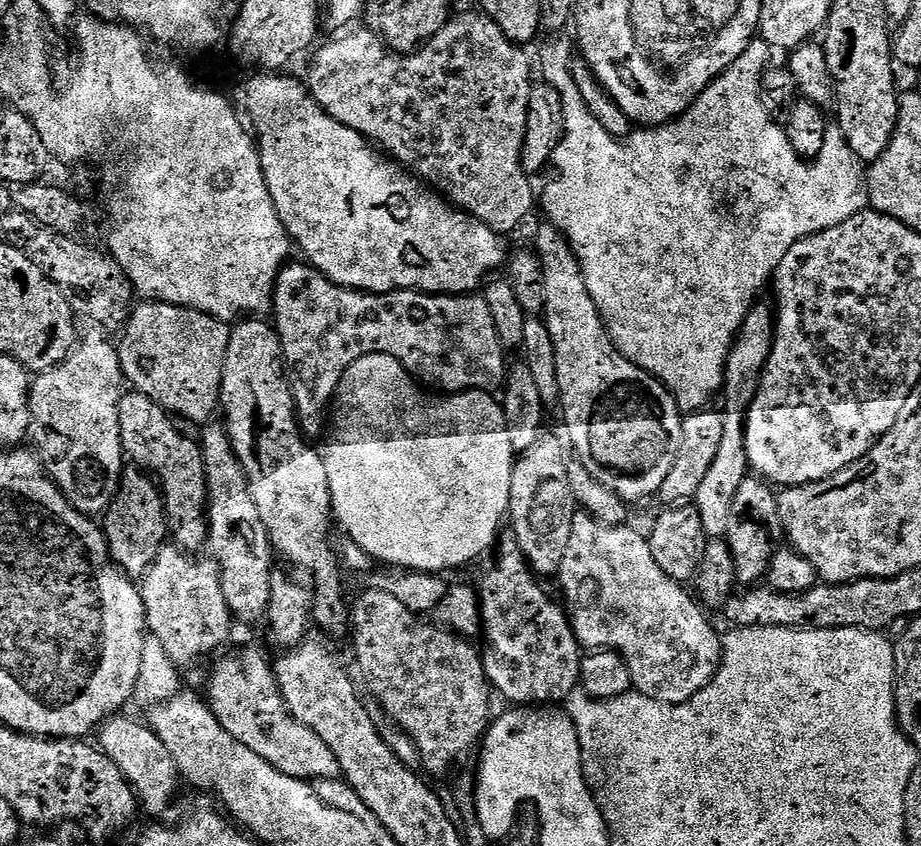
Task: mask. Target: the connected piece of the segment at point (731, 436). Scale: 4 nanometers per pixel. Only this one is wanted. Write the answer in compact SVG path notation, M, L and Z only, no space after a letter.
M771 303L753 304L740 327L740 333L728 352L728 361L724 367L724 387L722 396L728 399L728 412L724 416L724 433L722 443L718 445L718 454L710 466L700 485L694 501L694 507L702 518L702 526L706 530L709 541L724 540L730 530L730 510L734 507L734 498L738 494L738 486L749 476L746 446L744 445L744 425L742 417L747 413L748 406L760 383L760 375L764 373L766 362L772 353L772 339L776 337L774 308Z

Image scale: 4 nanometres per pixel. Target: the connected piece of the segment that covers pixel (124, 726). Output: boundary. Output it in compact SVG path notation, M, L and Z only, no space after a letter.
M125 714L117 715L109 719L107 723L99 729L98 747L122 770L122 774L127 778L128 783L136 792L139 803L152 816L160 816L172 804L172 799L176 796L176 778L178 780L178 769L170 750L158 738L158 734L147 723L139 724L136 720L131 720Z

